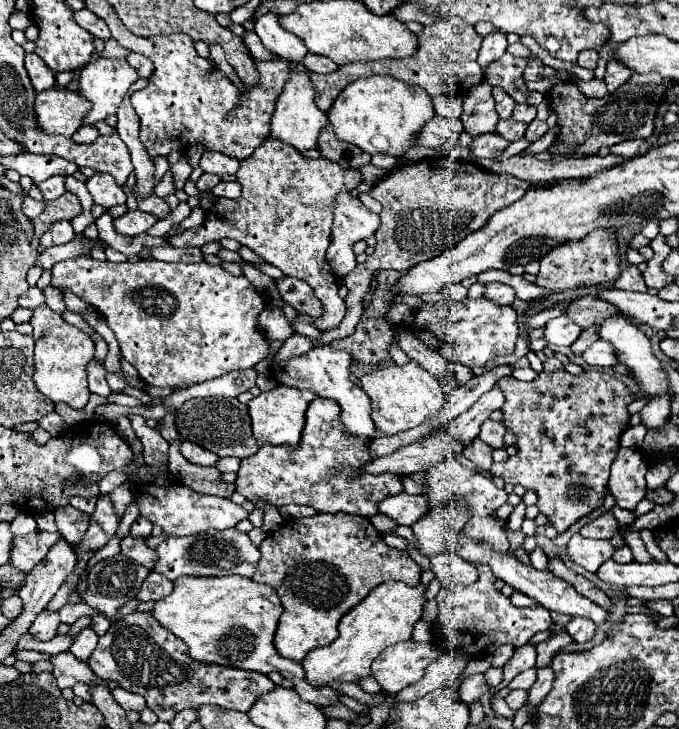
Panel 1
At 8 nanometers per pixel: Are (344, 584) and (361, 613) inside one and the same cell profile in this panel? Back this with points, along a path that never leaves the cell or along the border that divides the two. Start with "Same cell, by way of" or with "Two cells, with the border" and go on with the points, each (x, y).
Two cells, with the border (302, 663), (312, 650), (329, 646), (338, 638), (340, 620), (376, 586), (387, 581), (403, 582), (408, 584), (408, 586), (415, 586), (420, 583)

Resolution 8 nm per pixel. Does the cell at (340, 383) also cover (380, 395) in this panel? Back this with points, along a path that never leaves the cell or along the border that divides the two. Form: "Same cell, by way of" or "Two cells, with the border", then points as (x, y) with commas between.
Two cells, with the border (360, 386), (370, 397), (371, 419), (379, 435)

